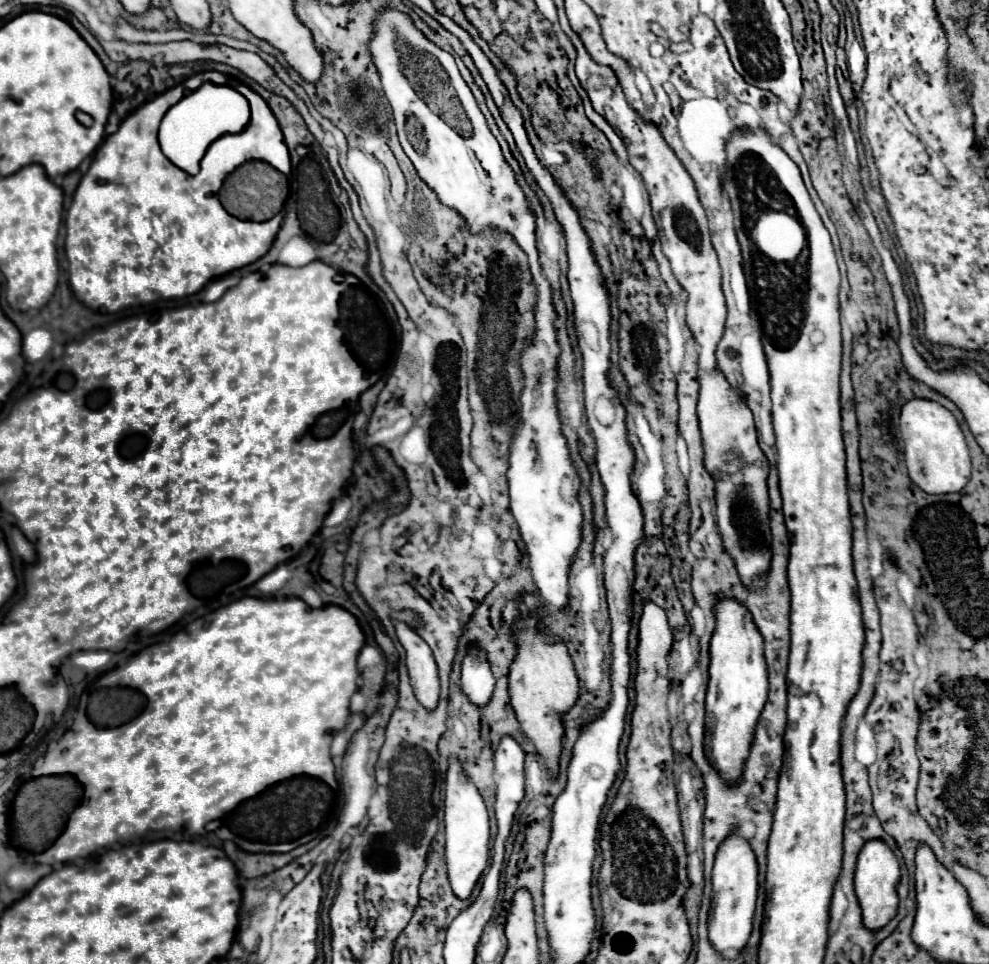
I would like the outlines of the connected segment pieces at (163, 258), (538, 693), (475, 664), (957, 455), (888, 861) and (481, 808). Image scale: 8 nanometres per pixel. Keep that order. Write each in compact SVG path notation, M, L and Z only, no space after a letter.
M215 70L197 72L189 76L187 80L183 80L181 84L159 94L157 98L145 102L141 108L137 108L133 114L125 118L125 122L119 126L115 134L111 134L101 144L101 148L97 150L99 154L93 158L89 172L81 178L79 188L73 196L73 204L67 214L65 250L69 256L69 280L71 280L75 296L83 304L95 310L119 312L121 308L127 308L127 306L139 306L139 304L151 304L157 300L191 296L199 292L207 282L259 260L273 246L283 214L277 214L265 222L239 220L221 206L219 196L217 196L227 174L249 160L263 160L275 166L277 170L281 170L286 176L292 173L289 150L287 150L283 132L277 124L277 118L273 116L271 108L257 92L253 92L245 84L237 84L237 90L251 104L251 122L239 134L225 134L217 138L209 146L201 162L201 172L197 176L185 174L181 168L169 162L167 156L159 148L157 128L159 128L161 118L173 104L177 104L185 94L197 90L203 82L229 84L229 76L215 72Z
M527 618L515 624L517 632L517 656L509 672L509 696L515 708L517 720L525 736L533 742L537 754L551 774L555 774L555 766L559 766L565 728L561 716L569 712L579 700L579 678L573 668L571 656L563 642L547 642L543 634L537 630L537 622Z
M471 648L471 652L463 660L461 688L469 698L469 702L475 706L485 706L487 702L491 702L495 678L491 674L485 652L481 652L479 648Z
M915 398L901 408L899 426L911 480L927 494L959 492L969 480L969 450L955 416L931 400Z
M867 840L857 856L857 870L855 870L855 896L861 904L861 918L867 930L881 930L889 924L889 920L897 912L897 884L899 884L899 860L893 850L883 840Z
M455 758L449 762L445 778L445 834L445 858L451 876L451 890L457 898L467 900L489 860L489 816L479 790Z

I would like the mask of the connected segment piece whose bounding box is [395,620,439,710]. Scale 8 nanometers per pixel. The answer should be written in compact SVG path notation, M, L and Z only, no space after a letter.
M397 620L395 630L407 652L407 670L415 698L425 710L435 710L439 702L439 676L431 648L427 642L423 642L423 638L415 634L413 626L407 622Z

